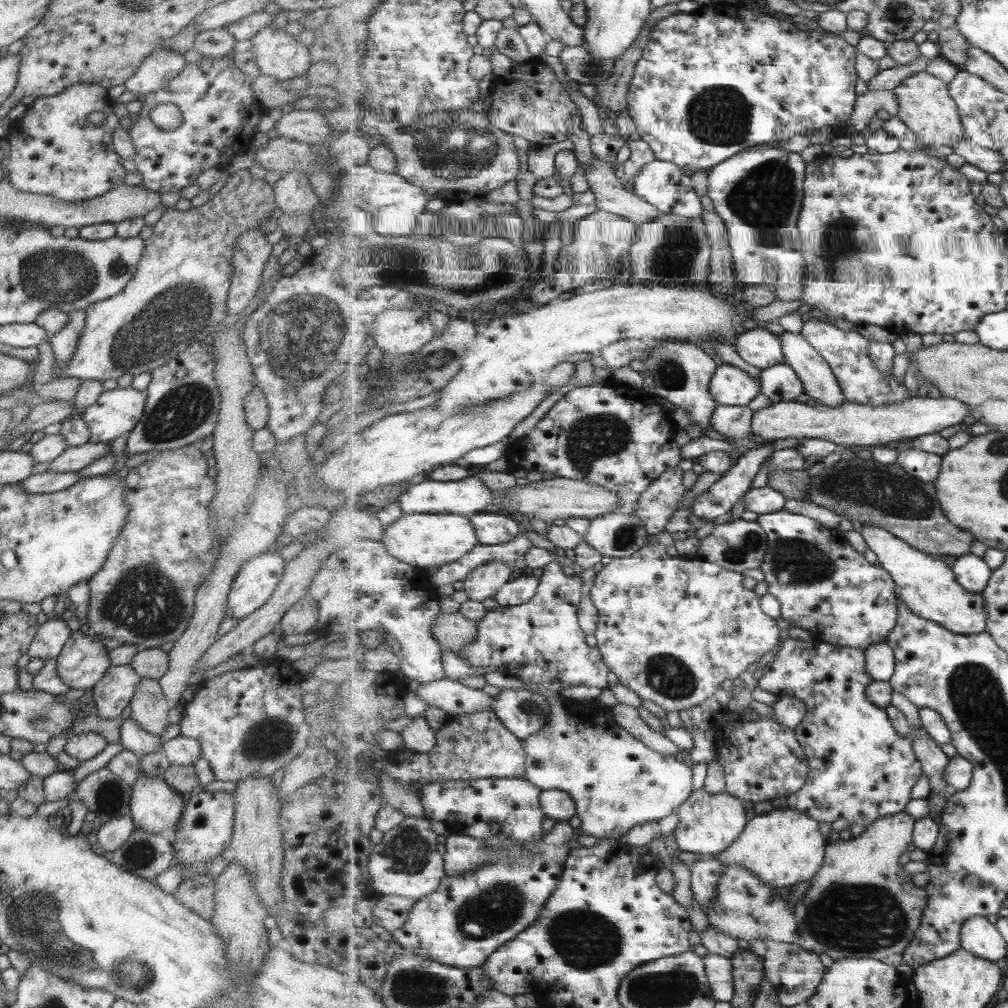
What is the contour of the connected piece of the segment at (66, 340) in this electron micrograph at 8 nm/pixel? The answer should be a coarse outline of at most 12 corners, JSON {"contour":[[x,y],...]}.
{"contour":[[85,311],[68,314],[66,325],[49,334],[55,365],[61,368],[76,347]]}

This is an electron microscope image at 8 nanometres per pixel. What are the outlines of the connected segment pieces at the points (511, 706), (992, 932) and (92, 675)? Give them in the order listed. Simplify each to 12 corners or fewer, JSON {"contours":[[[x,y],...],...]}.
{"contours":[[[503,690],[494,711],[522,741],[543,730],[543,694]],[[970,916],[961,929],[962,948],[995,961],[1007,941],[985,916]],[[69,635],[55,660],[61,682],[95,686],[112,666],[101,640]]]}

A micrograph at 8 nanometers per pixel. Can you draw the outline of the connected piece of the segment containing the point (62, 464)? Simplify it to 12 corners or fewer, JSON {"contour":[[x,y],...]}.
{"contour":[[107,442],[67,446],[49,472],[76,472],[107,451]]}

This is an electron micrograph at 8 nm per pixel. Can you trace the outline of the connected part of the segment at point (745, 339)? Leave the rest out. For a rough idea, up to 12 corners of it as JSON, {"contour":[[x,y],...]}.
{"contour":[[741,331],[736,351],[764,371],[786,362],[780,335]]}

